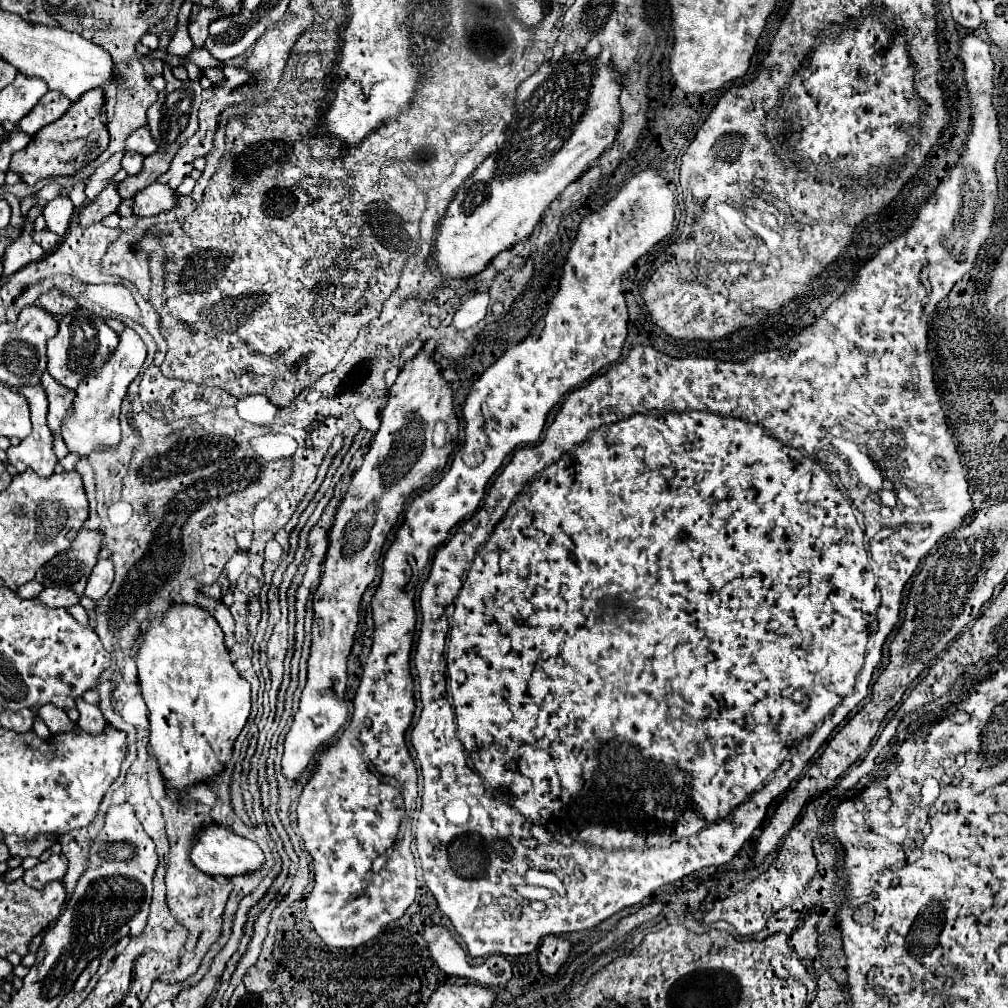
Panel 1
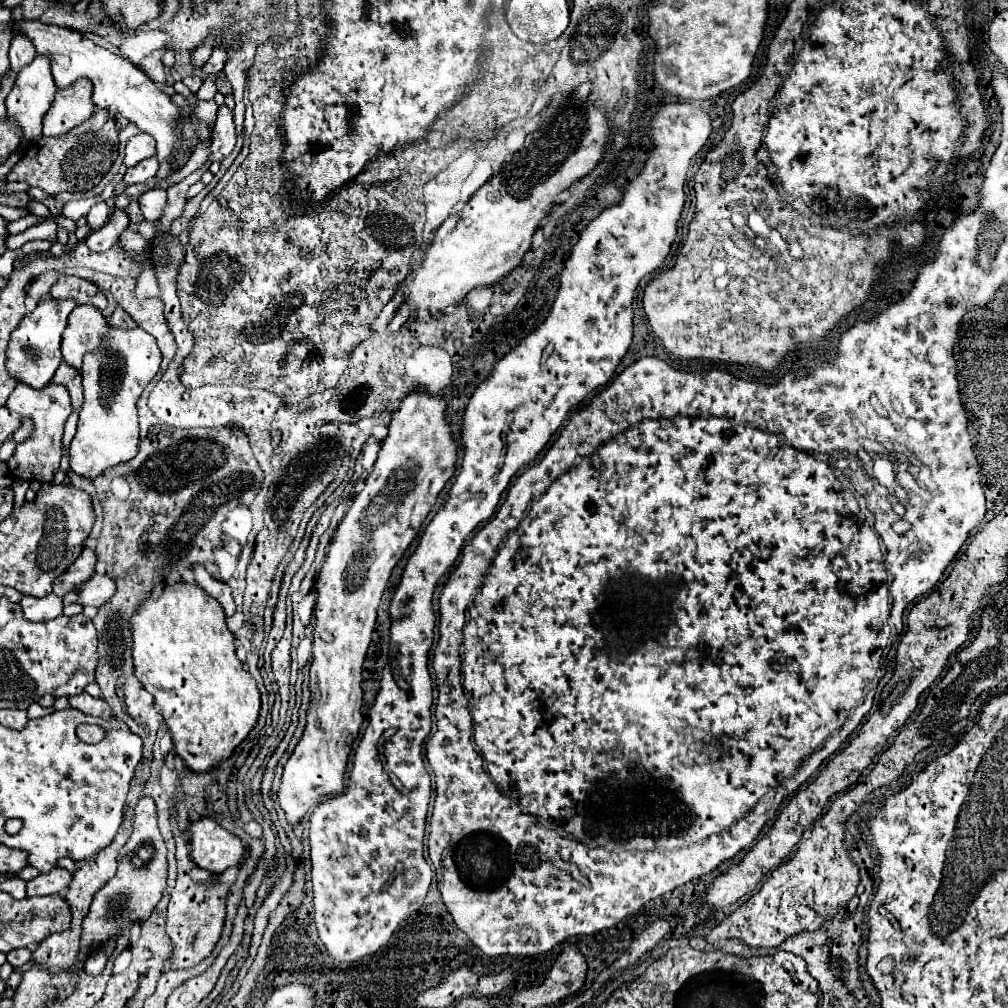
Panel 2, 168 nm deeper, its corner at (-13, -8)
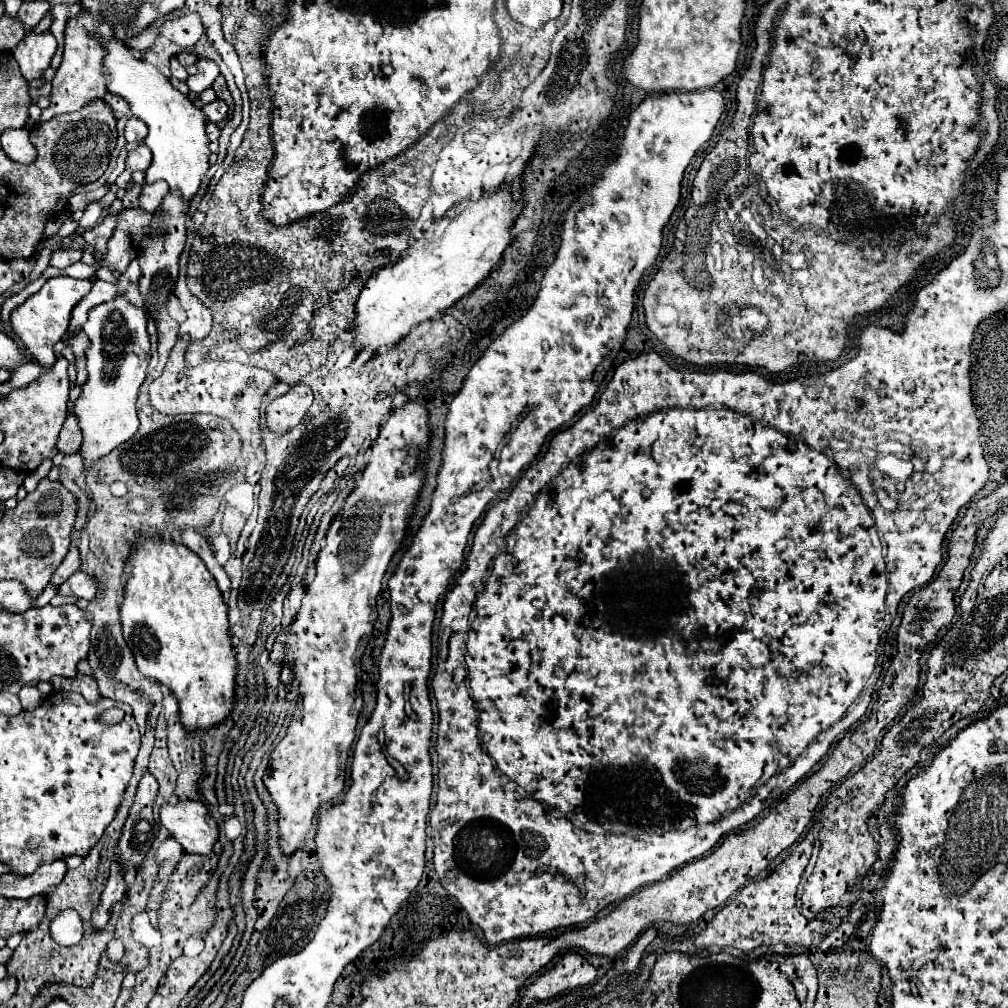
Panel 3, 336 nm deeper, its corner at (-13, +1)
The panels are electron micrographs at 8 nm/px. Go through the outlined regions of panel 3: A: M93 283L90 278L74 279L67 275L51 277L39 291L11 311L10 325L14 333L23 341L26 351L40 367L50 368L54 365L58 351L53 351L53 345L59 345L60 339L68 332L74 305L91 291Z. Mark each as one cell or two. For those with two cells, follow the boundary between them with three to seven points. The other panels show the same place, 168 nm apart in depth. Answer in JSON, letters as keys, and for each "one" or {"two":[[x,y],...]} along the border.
{"A":"one"}

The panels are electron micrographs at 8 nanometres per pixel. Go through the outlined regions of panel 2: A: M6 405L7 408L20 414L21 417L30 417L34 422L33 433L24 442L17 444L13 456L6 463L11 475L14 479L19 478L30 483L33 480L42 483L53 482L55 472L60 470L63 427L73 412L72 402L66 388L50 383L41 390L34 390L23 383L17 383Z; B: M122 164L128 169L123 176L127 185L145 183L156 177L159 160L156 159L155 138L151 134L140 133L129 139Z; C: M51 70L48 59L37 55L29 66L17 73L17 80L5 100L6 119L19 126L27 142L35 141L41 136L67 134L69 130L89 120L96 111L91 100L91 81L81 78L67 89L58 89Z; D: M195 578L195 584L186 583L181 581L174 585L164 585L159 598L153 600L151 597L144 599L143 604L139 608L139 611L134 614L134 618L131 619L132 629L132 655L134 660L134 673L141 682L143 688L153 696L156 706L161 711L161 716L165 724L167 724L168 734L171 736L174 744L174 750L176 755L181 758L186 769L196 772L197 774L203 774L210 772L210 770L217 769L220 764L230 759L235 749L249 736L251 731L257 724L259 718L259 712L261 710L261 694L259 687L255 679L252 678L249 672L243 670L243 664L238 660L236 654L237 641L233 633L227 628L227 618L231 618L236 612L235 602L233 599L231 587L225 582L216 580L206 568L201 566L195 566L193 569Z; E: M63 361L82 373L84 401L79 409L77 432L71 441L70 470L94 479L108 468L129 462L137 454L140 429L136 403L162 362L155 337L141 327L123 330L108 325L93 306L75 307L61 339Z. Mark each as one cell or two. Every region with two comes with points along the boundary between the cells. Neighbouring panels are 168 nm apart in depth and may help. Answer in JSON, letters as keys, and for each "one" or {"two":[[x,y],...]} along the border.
{"A":"one","B":{"two":[[155,157],[142,159],[128,169]]},"C":{"two":[[58,89],[54,94],[49,109],[42,117],[42,135]]},"D":{"two":[[195,582],[220,605],[226,618]]},"E":{"two":[[107,323],[107,336],[96,352],[90,352],[82,359],[82,372]]}}

